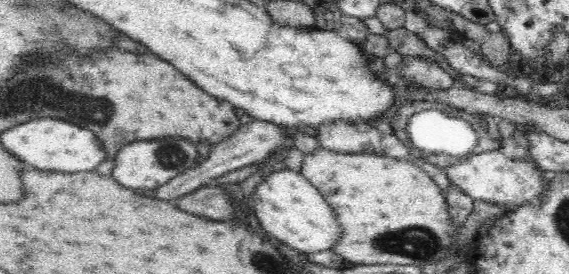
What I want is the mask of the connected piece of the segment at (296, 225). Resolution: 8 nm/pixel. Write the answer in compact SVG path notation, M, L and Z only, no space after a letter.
M288 168L274 171L256 186L252 210L264 231L303 254L333 251L346 235L334 206L306 176Z

